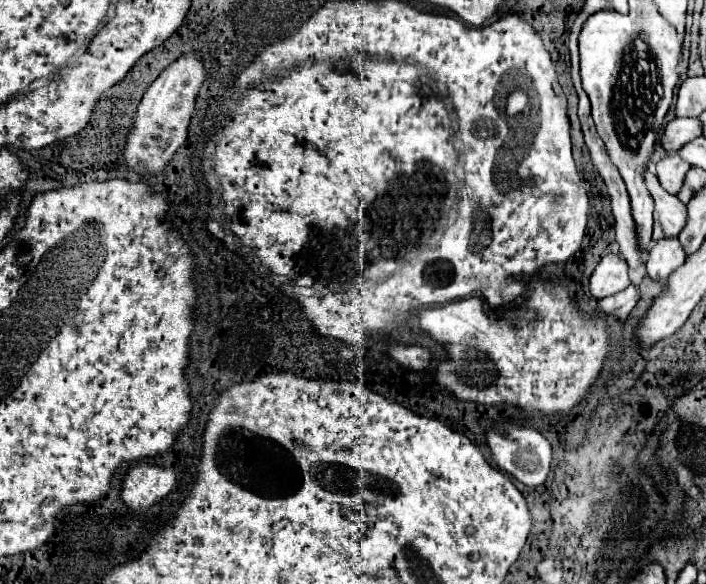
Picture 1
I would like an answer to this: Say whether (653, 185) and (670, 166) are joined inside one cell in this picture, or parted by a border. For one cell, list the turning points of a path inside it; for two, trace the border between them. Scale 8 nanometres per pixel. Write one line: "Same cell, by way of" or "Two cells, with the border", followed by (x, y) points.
Two cells, with the border (655, 169), (657, 172), (658, 180), (661, 182), (662, 188), (665, 189), (666, 192), (671, 193), (671, 195), (677, 195)

